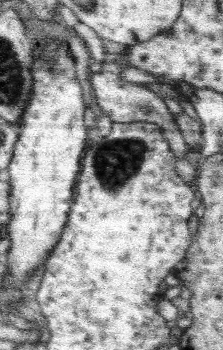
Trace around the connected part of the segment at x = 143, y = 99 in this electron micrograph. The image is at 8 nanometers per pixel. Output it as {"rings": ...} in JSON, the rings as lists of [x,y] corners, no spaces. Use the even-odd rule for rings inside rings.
{"rings":[[[113,56],[108,58],[102,64],[102,68],[100,72],[93,73],[90,78],[93,90],[95,91],[95,98],[101,111],[111,115],[114,123],[151,122],[151,124],[157,125],[162,130],[163,136],[176,158],[187,156],[187,152],[191,148],[183,140],[181,131],[175,122],[175,114],[168,109],[162,97],[148,87],[145,87],[145,85],[121,79],[124,63],[120,57]]]}

